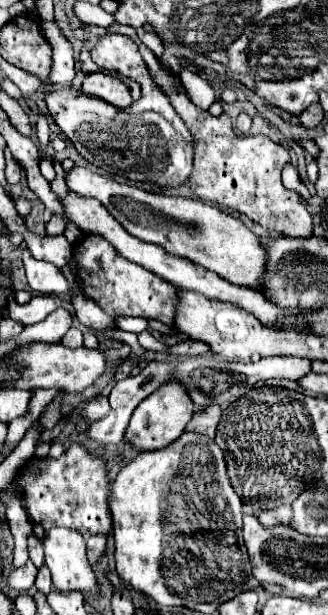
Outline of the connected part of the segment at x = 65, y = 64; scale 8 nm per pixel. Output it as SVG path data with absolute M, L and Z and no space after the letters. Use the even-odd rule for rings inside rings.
M42 21L42 35L52 47L52 69L48 73L50 85L66 85L74 79L74 51L72 43L62 35L54 21Z

